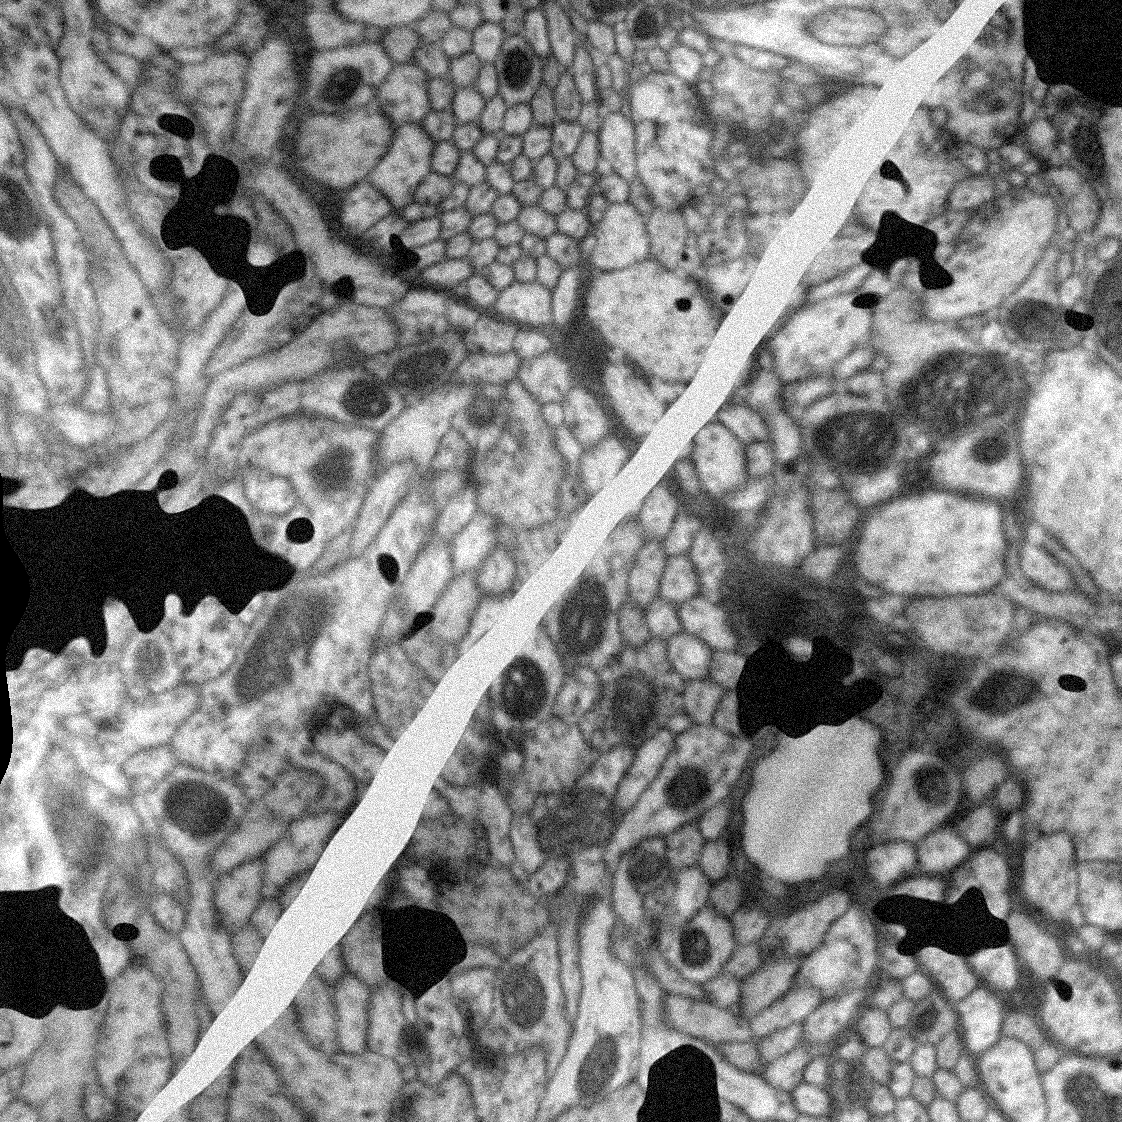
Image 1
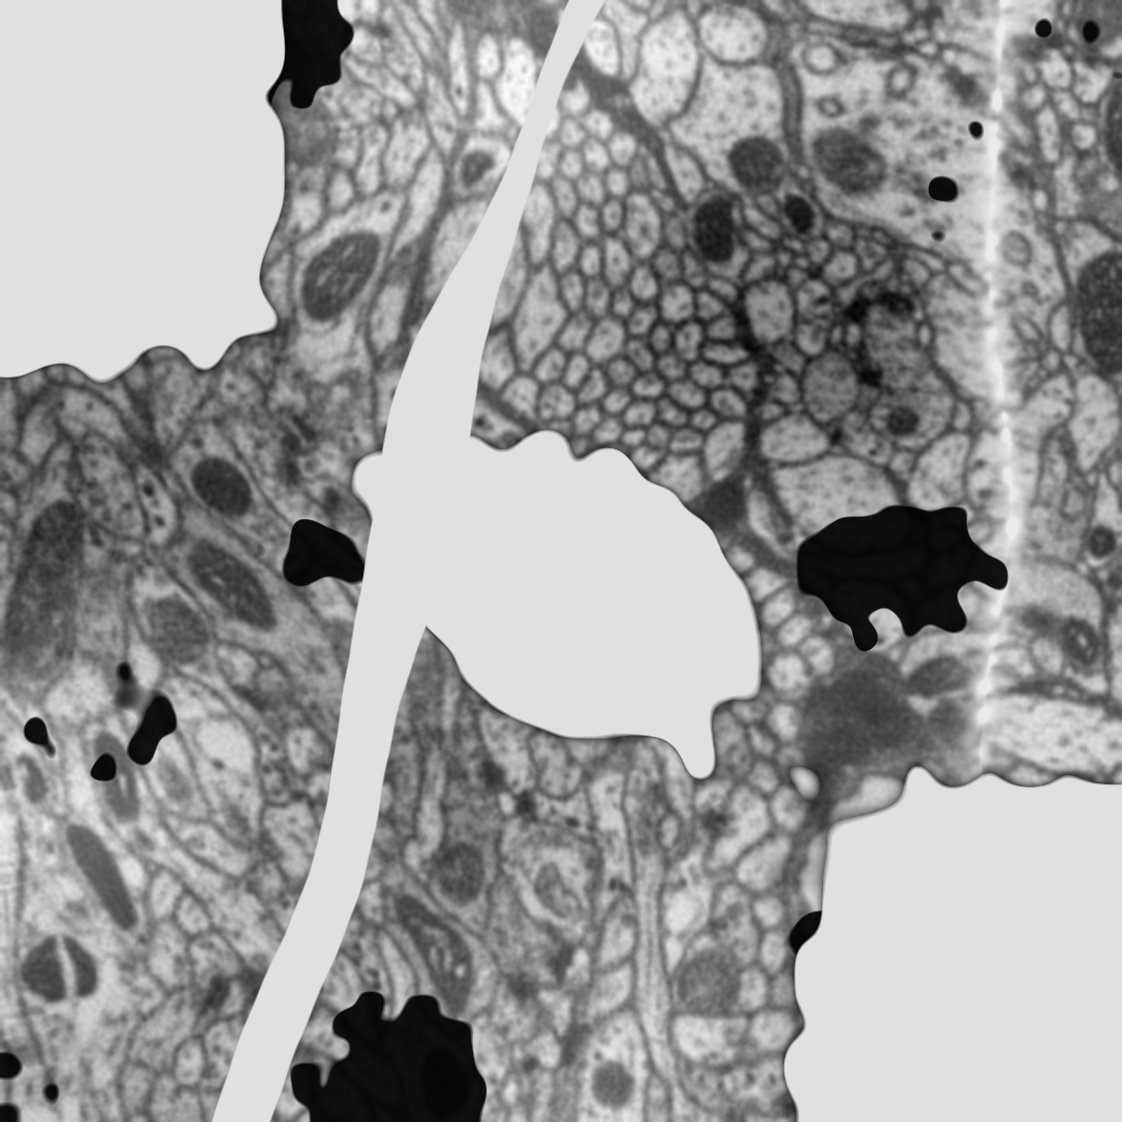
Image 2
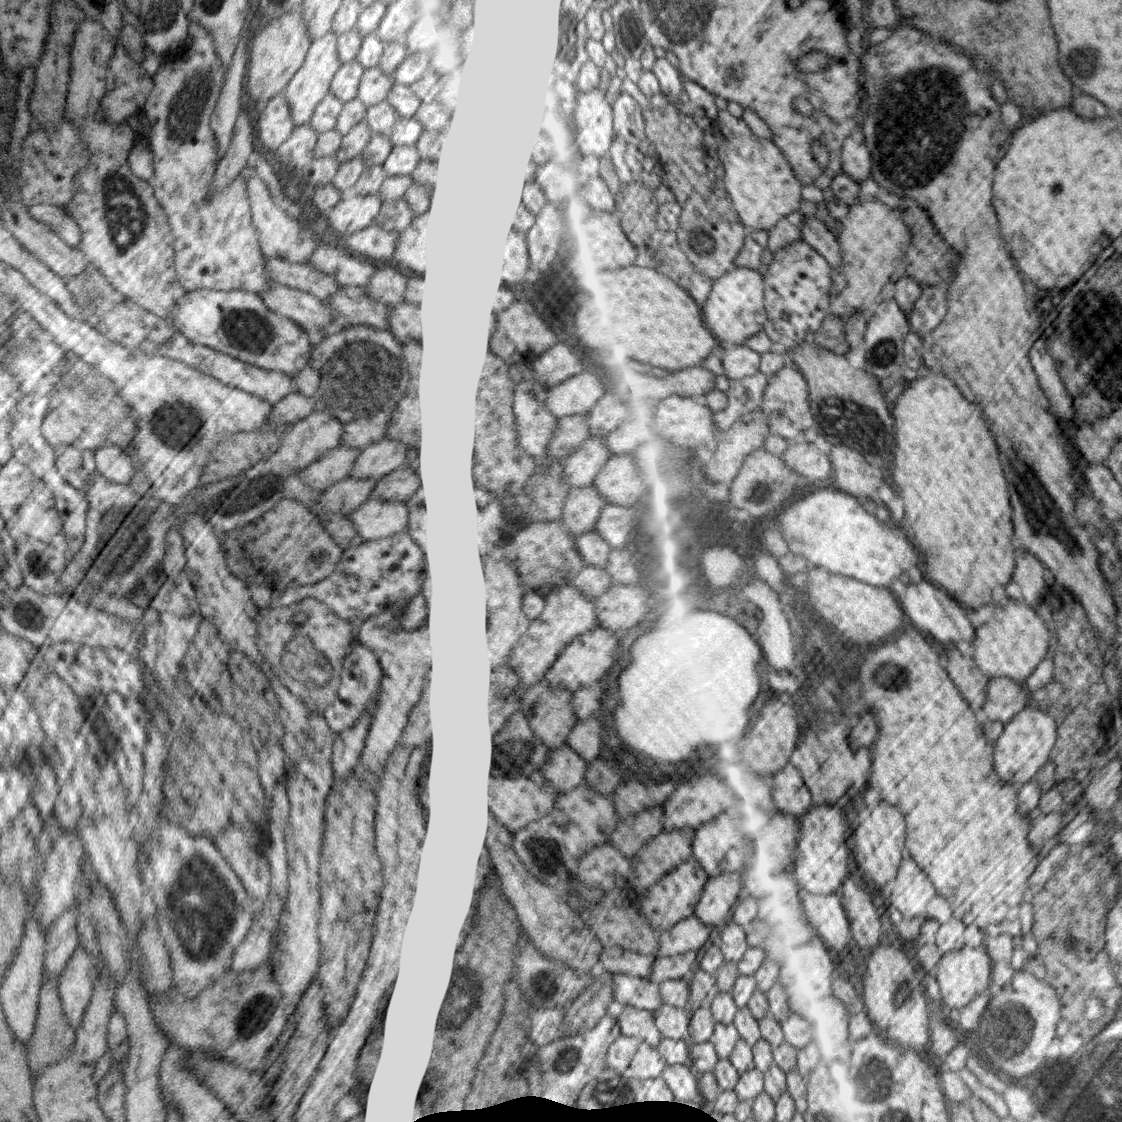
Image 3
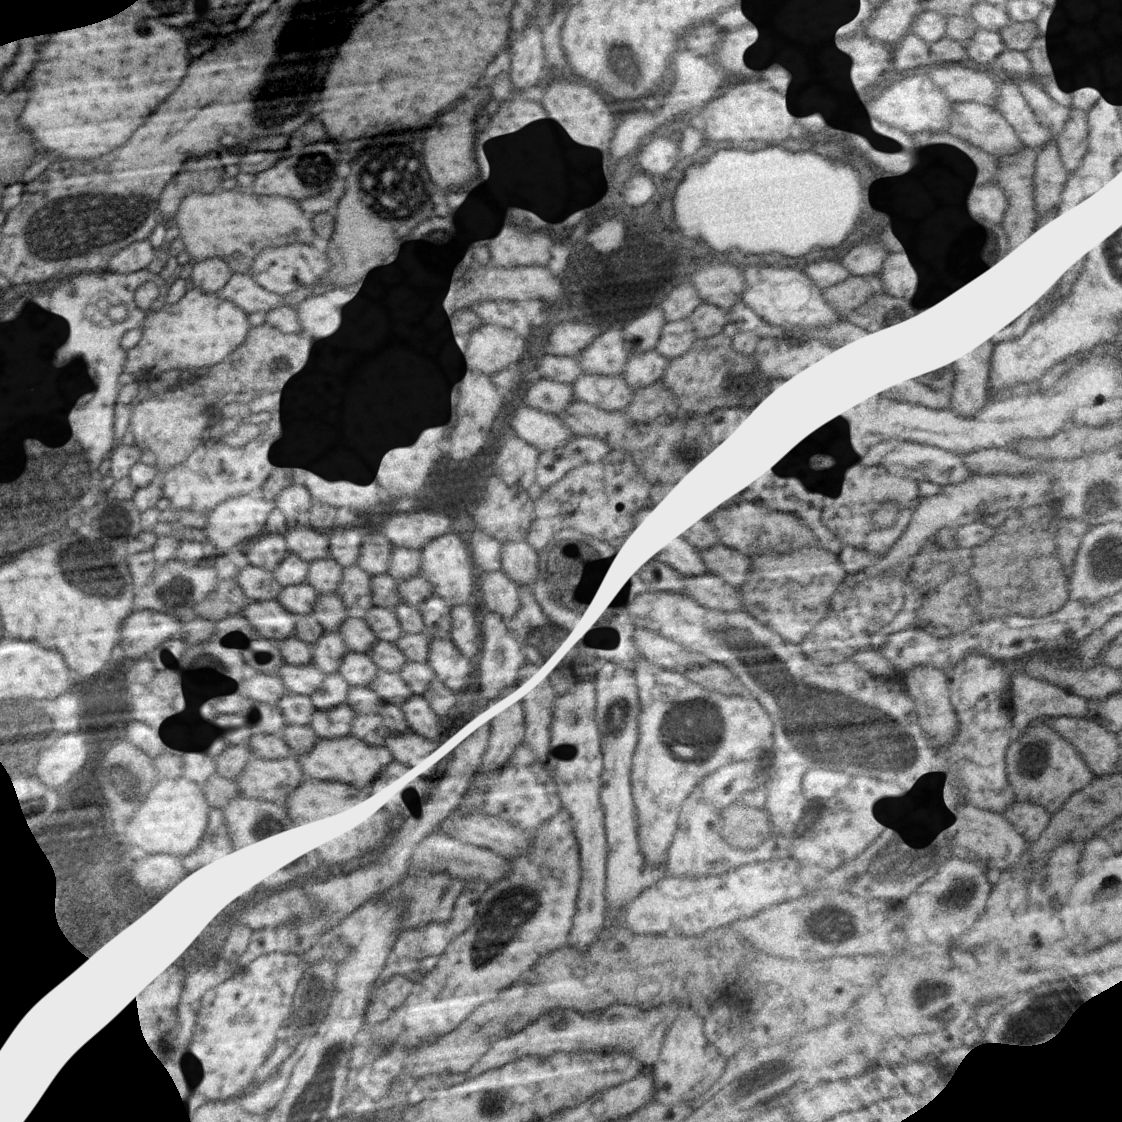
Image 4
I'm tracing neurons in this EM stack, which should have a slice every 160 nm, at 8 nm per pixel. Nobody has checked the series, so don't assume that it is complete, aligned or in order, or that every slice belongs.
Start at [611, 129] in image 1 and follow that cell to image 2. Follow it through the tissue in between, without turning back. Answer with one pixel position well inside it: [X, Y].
[767, 307]

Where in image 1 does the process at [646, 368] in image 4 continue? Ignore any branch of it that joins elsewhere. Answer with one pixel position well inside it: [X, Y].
[662, 619]

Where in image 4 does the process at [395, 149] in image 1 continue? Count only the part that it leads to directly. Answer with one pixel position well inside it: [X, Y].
[349, 760]

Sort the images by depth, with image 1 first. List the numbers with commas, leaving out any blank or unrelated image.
1, 4, 3, 2

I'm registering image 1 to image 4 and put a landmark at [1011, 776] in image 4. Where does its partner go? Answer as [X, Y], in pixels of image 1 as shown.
[192, 782]

